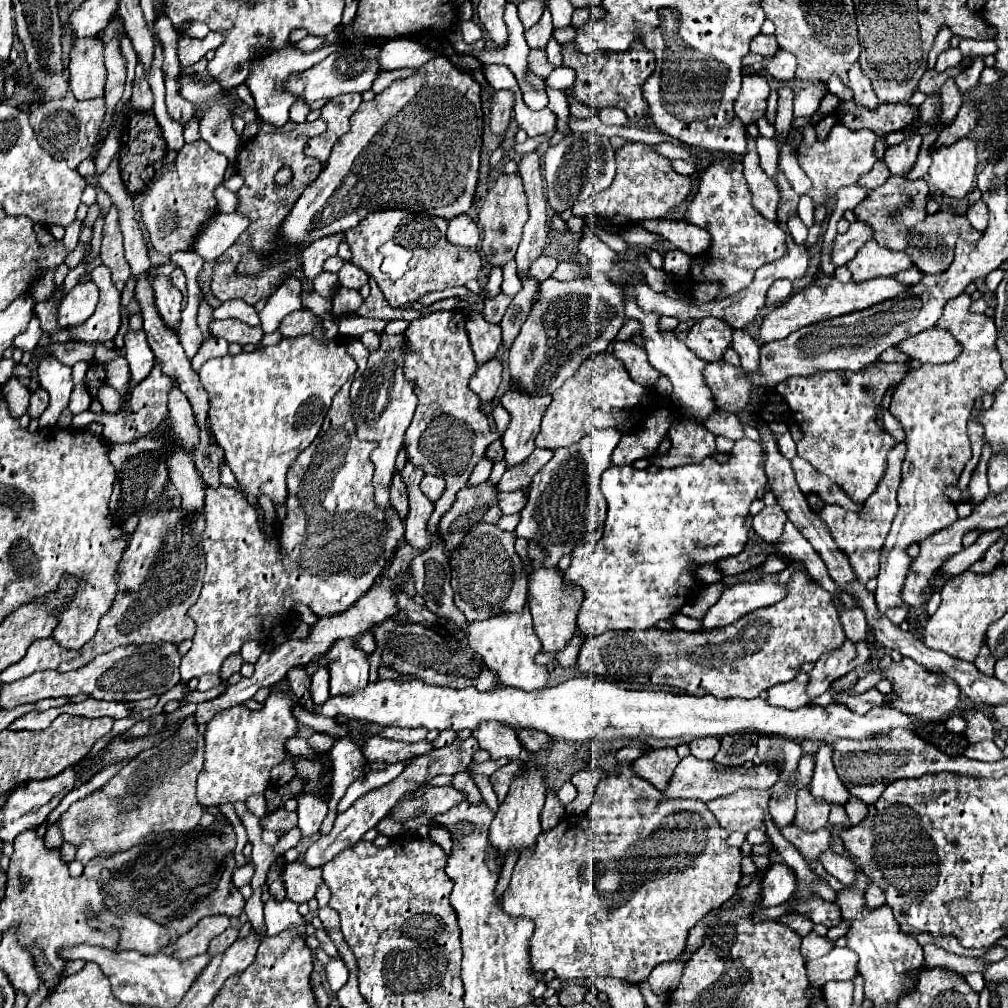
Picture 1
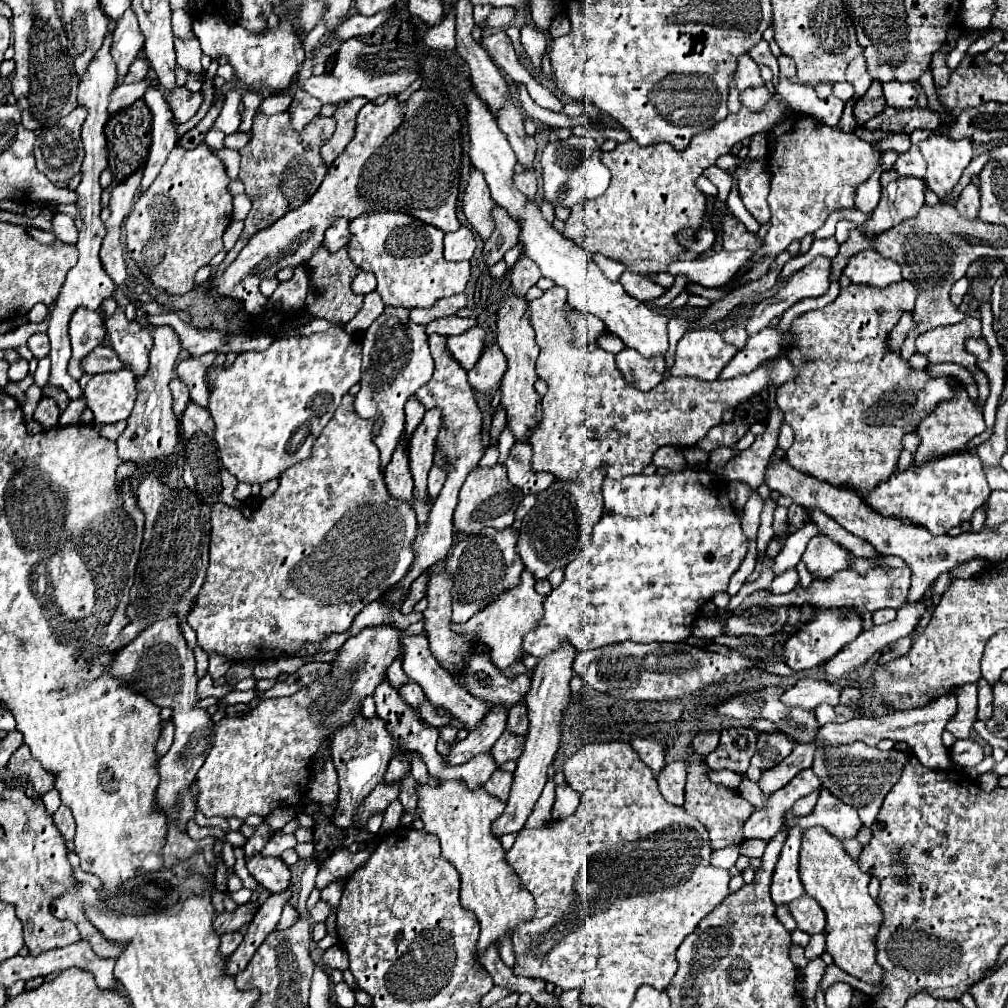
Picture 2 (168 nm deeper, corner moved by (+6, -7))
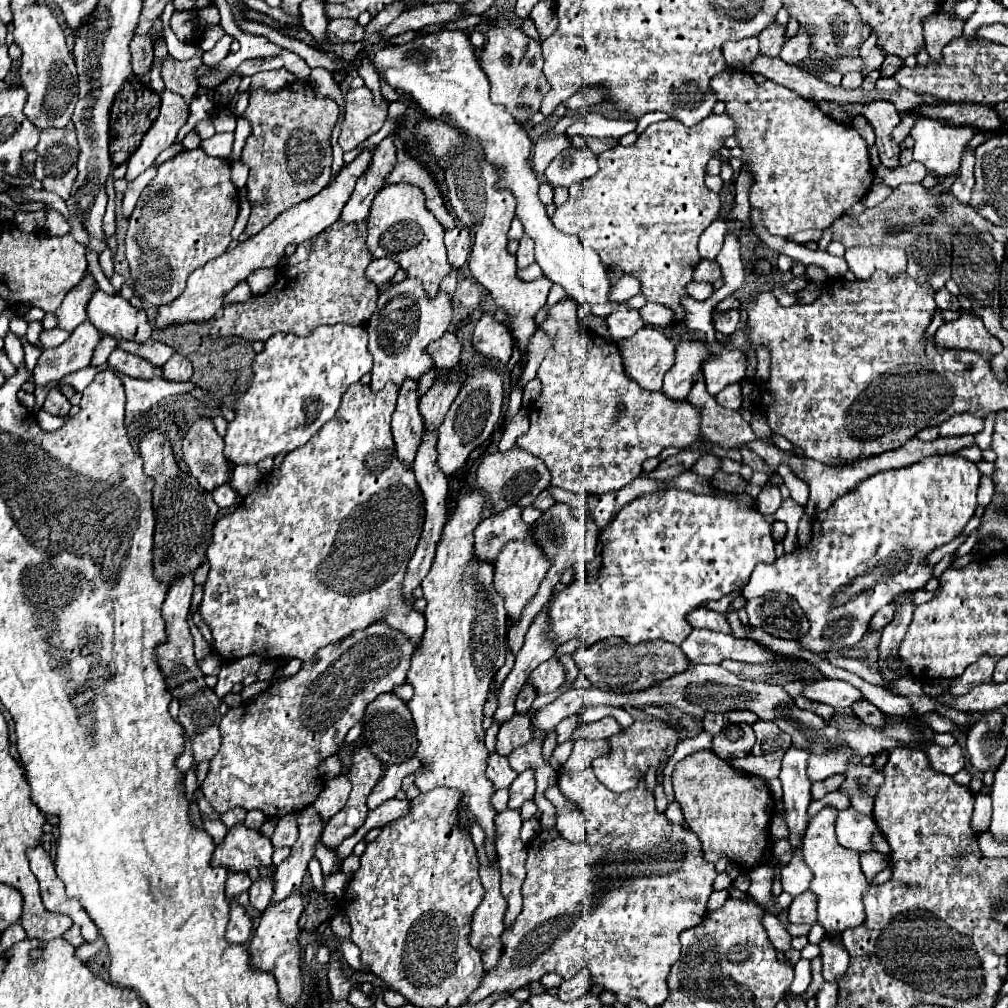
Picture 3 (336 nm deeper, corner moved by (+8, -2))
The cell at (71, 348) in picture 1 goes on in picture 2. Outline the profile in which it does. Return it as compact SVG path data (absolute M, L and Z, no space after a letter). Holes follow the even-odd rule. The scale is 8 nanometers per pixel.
M99 345L95 347L89 355L83 357L81 361L83 373L105 373L105 371L119 371L123 369L123 363L119 363L115 351L111 351L109 345Z

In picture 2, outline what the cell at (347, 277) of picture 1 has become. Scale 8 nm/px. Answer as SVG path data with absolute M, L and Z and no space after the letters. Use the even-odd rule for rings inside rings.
M359 271L357 277L351 281L351 291L359 293L359 295L375 291L375 275L371 275L367 271Z

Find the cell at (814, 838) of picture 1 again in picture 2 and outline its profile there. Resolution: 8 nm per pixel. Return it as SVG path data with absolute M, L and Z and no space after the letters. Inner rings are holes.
M809 827L803 831L799 875L805 893L817 899L827 915L827 927L823 931L827 937L825 951L831 953L835 965L869 985L879 985L885 975L885 969L877 963L877 933L883 923L883 911L867 891L871 877L845 853L839 839L823 827Z

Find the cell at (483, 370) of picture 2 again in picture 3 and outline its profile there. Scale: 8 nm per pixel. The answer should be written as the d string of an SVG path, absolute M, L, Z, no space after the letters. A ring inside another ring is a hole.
M483 314L473 332L473 346L501 364L507 364L513 352L513 336L509 326L497 322L493 314Z

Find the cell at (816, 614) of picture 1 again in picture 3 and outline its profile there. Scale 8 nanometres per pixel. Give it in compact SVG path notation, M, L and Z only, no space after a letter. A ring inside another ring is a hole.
M621 638L601 640L593 646L581 648L575 654L575 660L581 672L591 680L591 684L599 690L613 690L617 694L629 694L637 690L645 690L657 682L663 682L679 672L687 670L687 656L679 646L671 642L641 642L641 644L627 644Z

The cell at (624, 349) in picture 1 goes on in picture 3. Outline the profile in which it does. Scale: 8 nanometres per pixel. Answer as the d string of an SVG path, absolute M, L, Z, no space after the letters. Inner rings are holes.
M641 328L635 336L619 342L627 374L645 390L659 392L663 376L675 364L675 346L657 328Z

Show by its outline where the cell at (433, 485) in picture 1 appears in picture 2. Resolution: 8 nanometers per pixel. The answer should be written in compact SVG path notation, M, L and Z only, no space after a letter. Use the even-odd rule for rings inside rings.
M433 467L429 471L429 495L431 495L431 499L435 499L439 495L443 483L445 483L445 469Z

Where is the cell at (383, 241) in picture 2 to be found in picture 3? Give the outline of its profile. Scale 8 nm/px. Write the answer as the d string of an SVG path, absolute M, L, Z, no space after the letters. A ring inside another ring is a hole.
M389 184L373 200L373 210L369 212L369 236L367 246L373 258L393 258L409 272L409 278L423 282L427 294L433 298L437 294L443 276L451 270L447 262L447 250L443 244L443 226L437 218L425 208L425 194L411 184ZM391 222L391 226L389 226ZM397 226L405 226L397 228Z

